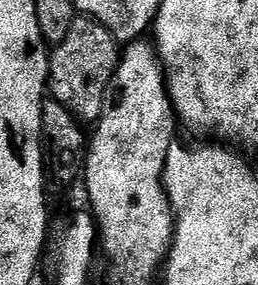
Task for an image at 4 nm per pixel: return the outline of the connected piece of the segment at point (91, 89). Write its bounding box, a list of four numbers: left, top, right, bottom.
[47,16,121,123]

